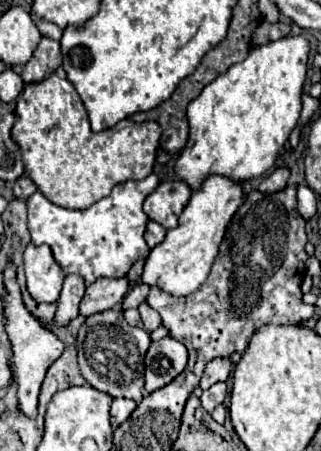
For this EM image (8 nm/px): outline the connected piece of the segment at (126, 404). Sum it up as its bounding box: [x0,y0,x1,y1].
[110,397,136,427]

